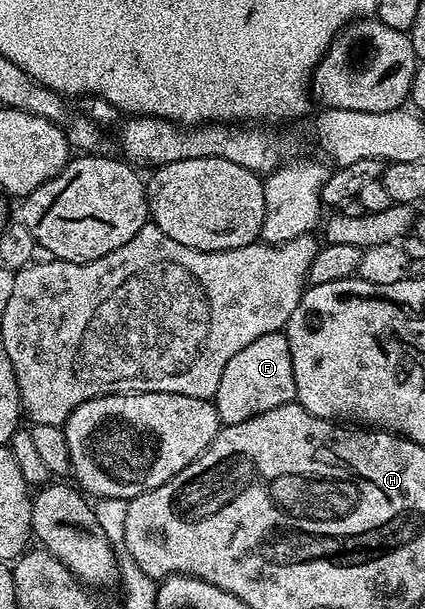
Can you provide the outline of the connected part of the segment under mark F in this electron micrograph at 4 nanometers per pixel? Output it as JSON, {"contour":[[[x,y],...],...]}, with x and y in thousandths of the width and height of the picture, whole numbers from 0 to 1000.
{"contour":[[[671,545],[612,550],[602,563],[584,563],[574,576],[546,583],[536,603],[527,603],[527,616],[518,616],[518,635],[508,635],[508,649],[499,660],[522,698],[553,698],[574,695],[574,688],[593,688],[621,675],[640,675],[640,668],[659,668],[678,663],[696,654],[696,622],[687,616],[687,583],[678,570],[678,557]]]}

